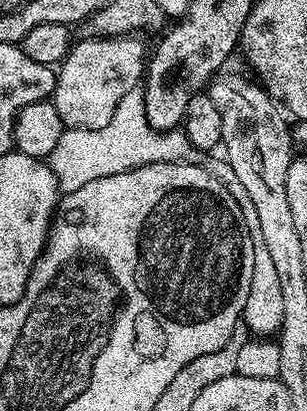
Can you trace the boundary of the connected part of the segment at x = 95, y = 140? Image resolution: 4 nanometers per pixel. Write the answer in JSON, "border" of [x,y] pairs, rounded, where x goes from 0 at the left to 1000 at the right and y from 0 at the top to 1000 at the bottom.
{"border":[[[436,212],[381,255],[355,304],[313,319],[264,319],[251,338],[251,397],[176,397],[163,411],[192,428],[195,467],[248,465],[290,440],[427,416],[489,397],[642,397],[658,399],[664,370],[632,358],[596,314],[518,319],[479,292],[466,212]]]}

